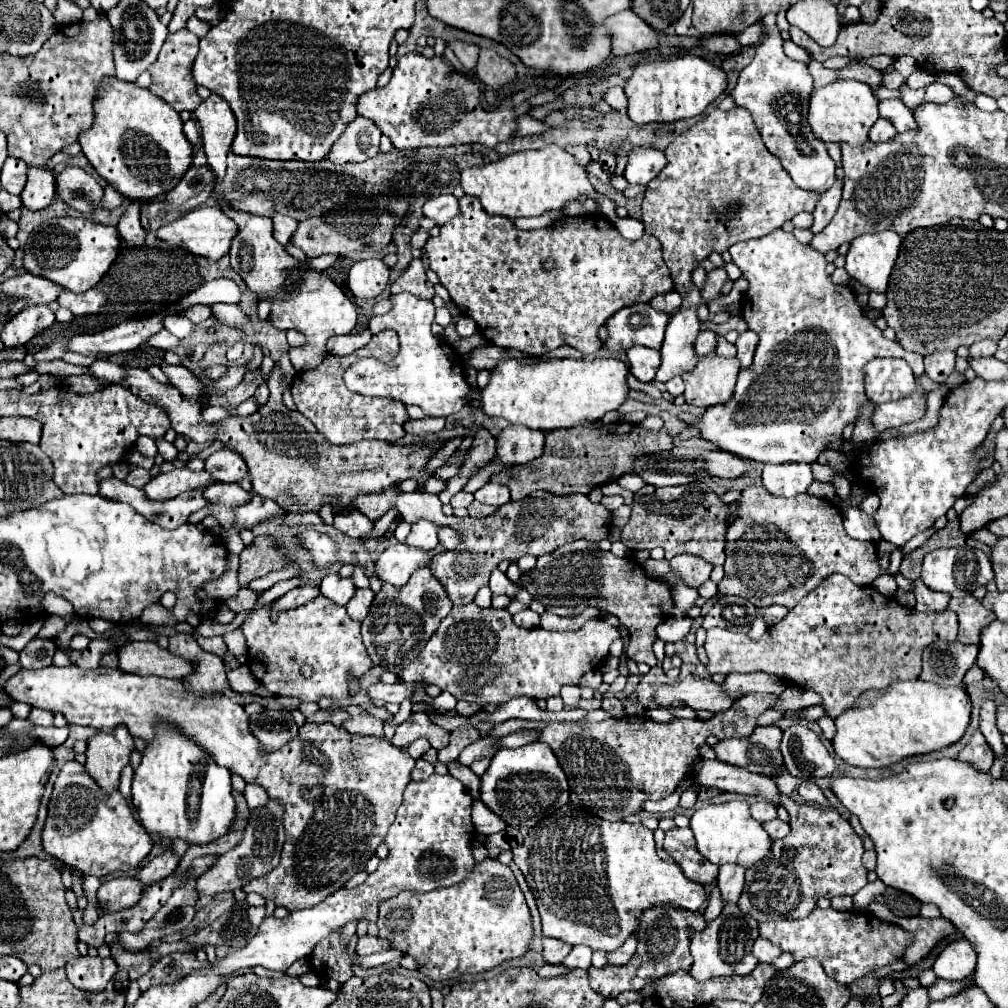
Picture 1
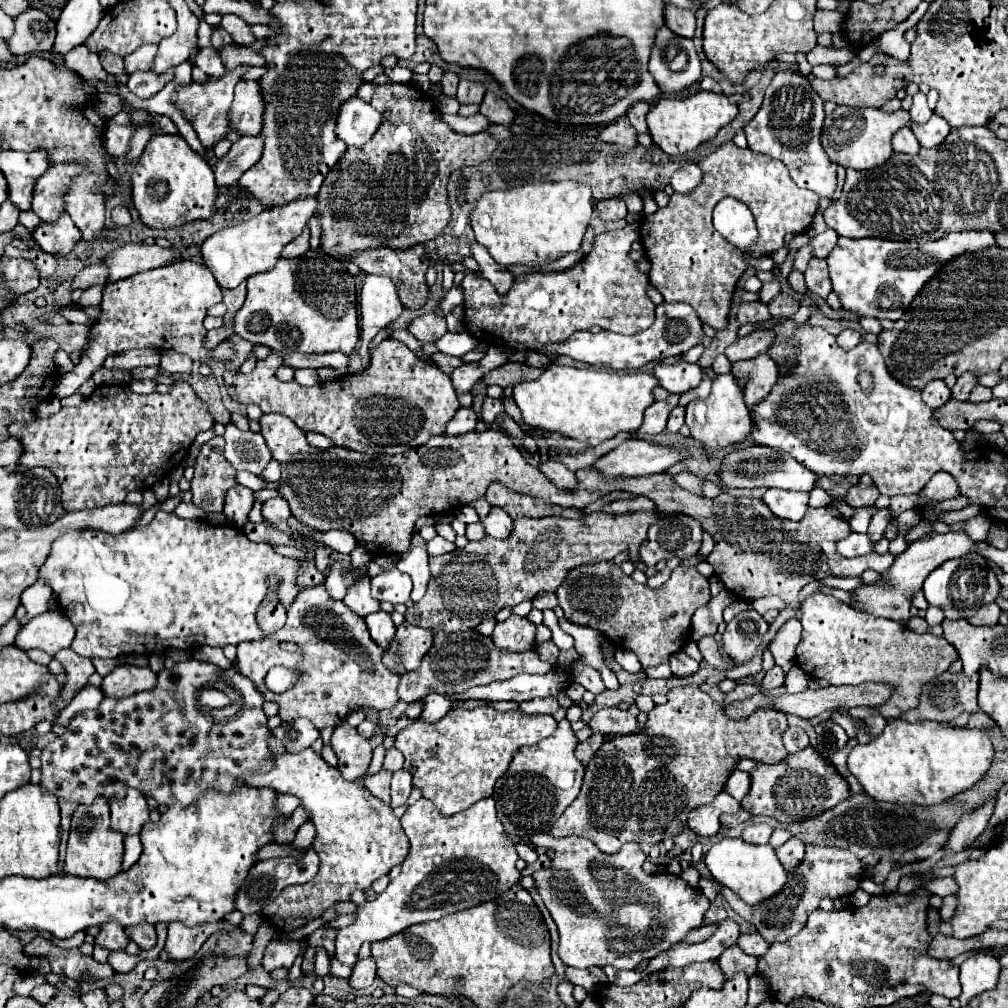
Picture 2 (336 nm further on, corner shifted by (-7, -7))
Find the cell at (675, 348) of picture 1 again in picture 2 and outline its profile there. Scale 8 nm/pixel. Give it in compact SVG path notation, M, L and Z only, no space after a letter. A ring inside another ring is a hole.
M671 394L667 400L651 404L645 410L643 426L639 426L639 430L631 432L631 438L643 438L645 440L645 438L651 438L651 436L663 432L667 418L669 418L669 412L677 406L677 402L679 402L679 394Z

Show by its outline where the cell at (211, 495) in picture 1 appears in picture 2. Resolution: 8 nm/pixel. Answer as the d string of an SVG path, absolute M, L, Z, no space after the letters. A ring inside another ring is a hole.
M281 496L271 498L271 500L267 500L267 502L263 504L263 516L265 516L265 520L271 522L271 524L283 522L283 520L287 520L287 518L291 516L289 504L287 504Z

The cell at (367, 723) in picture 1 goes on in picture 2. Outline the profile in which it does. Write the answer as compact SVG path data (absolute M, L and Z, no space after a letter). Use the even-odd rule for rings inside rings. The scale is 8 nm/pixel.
M381 770L377 774L365 774L365 788L379 798L383 804L389 804L389 782L391 782L391 772Z

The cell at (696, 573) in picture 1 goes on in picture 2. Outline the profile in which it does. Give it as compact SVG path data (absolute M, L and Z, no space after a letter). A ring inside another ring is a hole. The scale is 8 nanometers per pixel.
M595 562L571 570L559 586L557 598L569 622L595 628L613 646L633 650L643 666L657 666L669 662L669 656L687 644L691 616L711 600L711 594L709 580L695 566L681 564L663 586L649 588L625 576L613 562Z

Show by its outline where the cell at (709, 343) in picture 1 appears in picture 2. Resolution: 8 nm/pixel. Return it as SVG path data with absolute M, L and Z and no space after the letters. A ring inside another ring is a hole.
M755 330L753 334L741 338L741 340L735 340L727 350L727 358L731 362L739 362L739 360L753 360L755 356L761 356L761 354L769 354L769 348L773 346L773 340L775 340L775 332L773 330Z

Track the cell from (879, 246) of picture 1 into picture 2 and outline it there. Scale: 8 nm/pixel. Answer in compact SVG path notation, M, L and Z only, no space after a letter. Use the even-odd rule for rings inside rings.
M987 230L951 232L941 240L925 244L895 242L883 238L849 240L839 236L835 248L827 256L827 266L833 292L839 296L845 310L877 320L899 320L915 294L919 294L927 280L933 278L933 274L939 272L947 262L951 262L951 258L959 258L959 254L979 252L991 246L997 246L997 242L995 236Z

